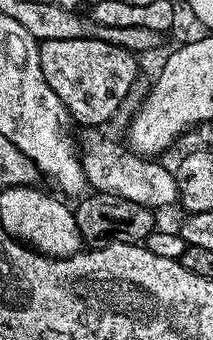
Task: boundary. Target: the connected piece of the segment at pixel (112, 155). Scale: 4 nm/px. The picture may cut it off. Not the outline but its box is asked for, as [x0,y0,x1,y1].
[82,130,177,210]

